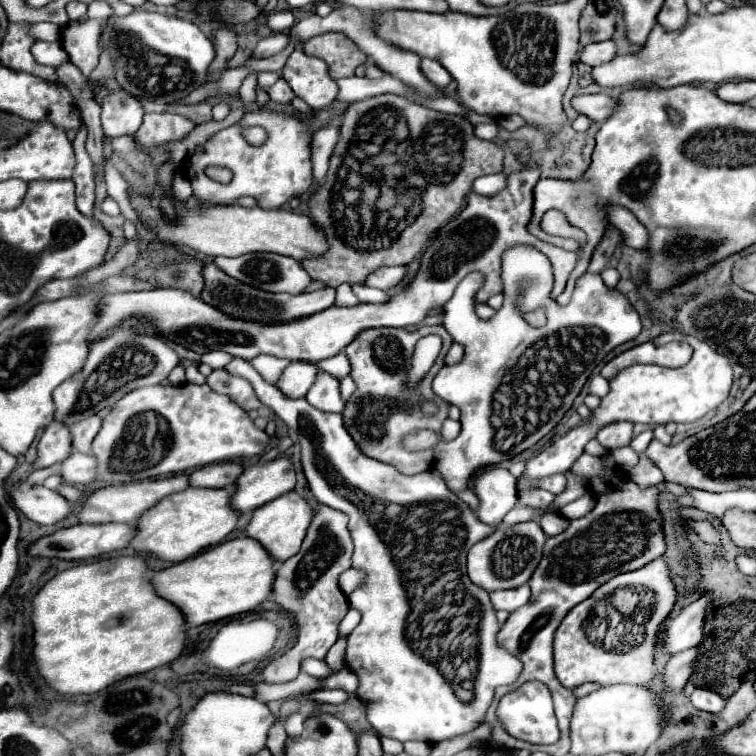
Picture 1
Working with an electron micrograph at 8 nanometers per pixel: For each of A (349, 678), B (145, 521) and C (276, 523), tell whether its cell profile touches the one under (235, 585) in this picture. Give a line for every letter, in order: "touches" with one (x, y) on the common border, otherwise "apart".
A: apart
B: touches (201, 551)
C: touches (261, 546)

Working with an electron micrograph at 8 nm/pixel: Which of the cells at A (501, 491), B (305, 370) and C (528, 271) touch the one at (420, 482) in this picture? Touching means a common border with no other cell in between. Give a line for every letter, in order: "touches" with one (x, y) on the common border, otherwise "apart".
A: touches (484, 522)
B: touches (285, 395)
C: touches (444, 479)

